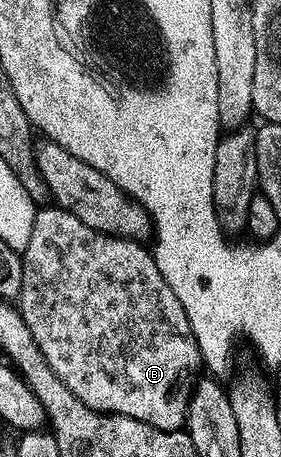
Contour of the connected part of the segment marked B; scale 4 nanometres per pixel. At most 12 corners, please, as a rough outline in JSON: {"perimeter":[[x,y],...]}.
{"perimeter":[[36,211],[18,308],[86,407],[184,429],[202,360],[139,241]]}

